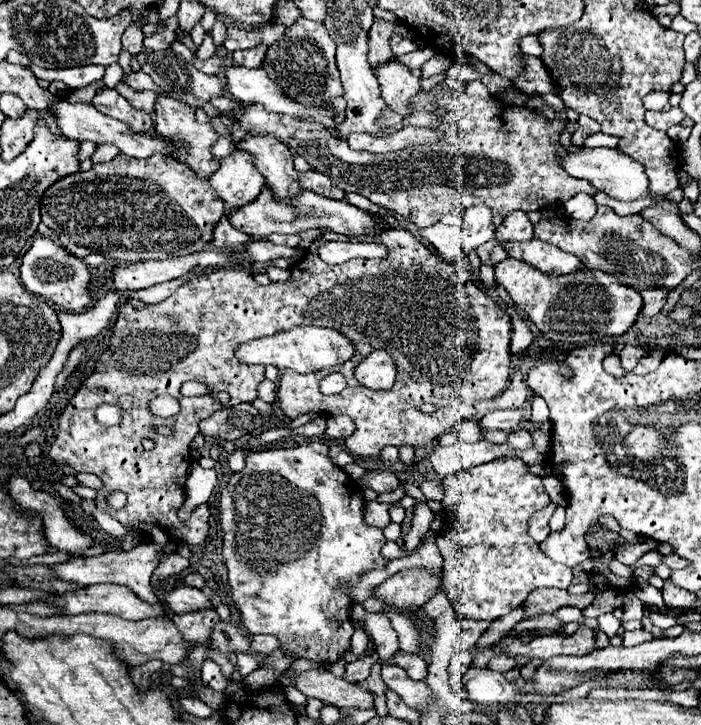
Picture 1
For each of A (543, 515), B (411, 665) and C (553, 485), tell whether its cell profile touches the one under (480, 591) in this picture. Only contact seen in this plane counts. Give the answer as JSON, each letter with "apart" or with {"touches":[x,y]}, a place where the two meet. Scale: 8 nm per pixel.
{"A":{"touches":[529,519]},"B":"apart","C":{"touches":[545,490]}}

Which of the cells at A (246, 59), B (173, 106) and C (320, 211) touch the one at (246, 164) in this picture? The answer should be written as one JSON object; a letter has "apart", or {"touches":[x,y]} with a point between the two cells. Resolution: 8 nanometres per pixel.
{"A":"apart","B":{"touches":[215,171]},"C":{"touches":[249,201]}}

